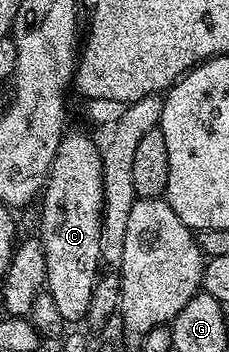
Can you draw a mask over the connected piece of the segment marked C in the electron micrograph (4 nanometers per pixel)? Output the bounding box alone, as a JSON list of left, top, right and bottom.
[36,133,104,323]

